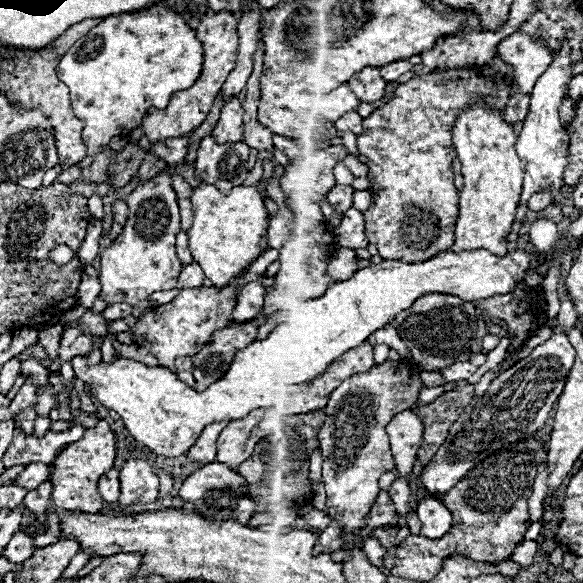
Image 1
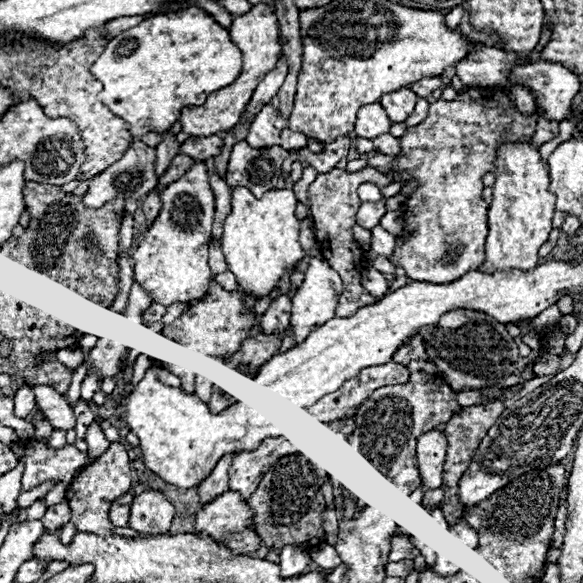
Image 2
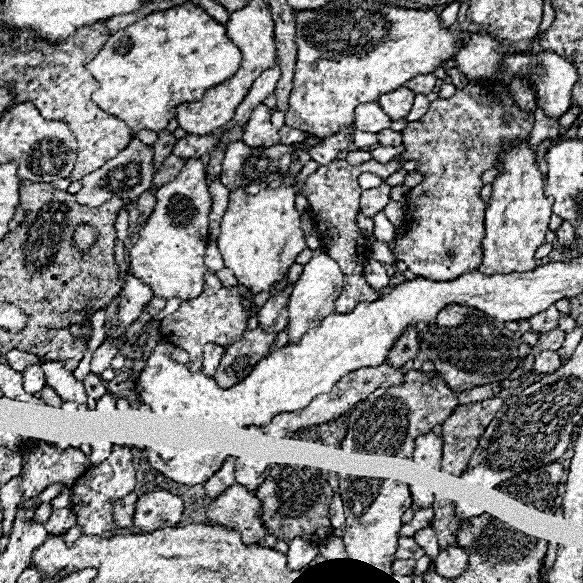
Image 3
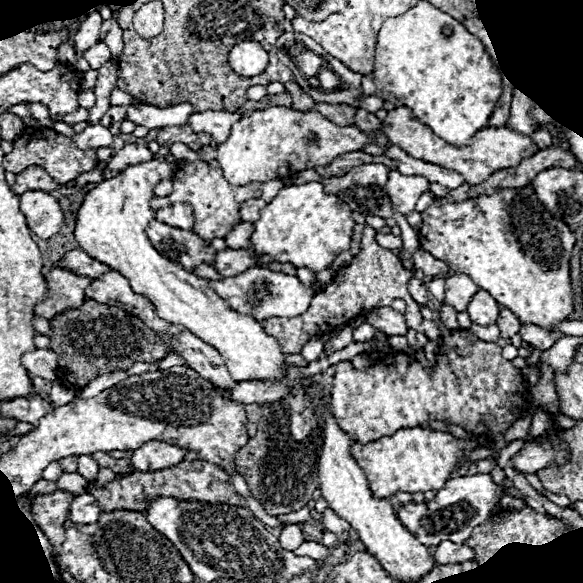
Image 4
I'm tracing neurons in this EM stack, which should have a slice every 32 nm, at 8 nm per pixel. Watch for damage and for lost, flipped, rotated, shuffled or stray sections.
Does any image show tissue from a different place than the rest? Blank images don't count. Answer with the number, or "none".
none

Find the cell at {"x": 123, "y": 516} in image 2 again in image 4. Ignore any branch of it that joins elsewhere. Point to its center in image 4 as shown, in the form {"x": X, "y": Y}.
{"x": 34, "y": 179}

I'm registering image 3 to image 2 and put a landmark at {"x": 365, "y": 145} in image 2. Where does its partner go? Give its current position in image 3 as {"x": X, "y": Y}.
{"x": 364, "y": 138}

